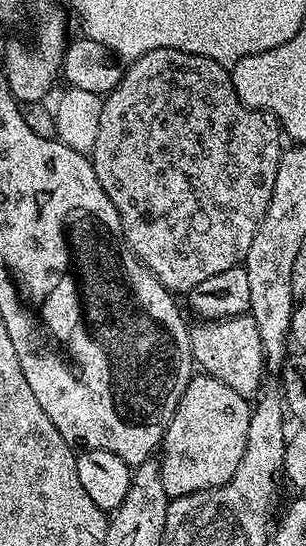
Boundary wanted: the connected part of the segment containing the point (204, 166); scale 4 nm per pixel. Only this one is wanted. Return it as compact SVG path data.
M155 48L132 59L124 67L116 88L104 95L99 112L99 136L95 136L91 161L95 176L99 176L99 184L103 184L103 192L107 192L111 204L115 204L119 212L125 243L169 291L181 296L193 290L195 284L203 284L203 280L224 272L226 268L244 263L247 248L251 248L251 239L255 237L255 232L263 220L263 212L267 212L267 204L271 204L271 192L275 192L275 172L279 168L283 153L281 142L283 143L283 131L276 116L268 110L253 110L244 106L235 92L230 71L226 67L220 66L215 60L207 60L207 56L179 52L175 48Z

